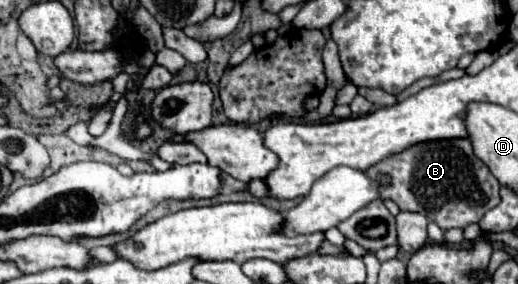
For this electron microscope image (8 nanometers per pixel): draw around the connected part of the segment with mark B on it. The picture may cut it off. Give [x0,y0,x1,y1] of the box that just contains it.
[366,138,500,230]

